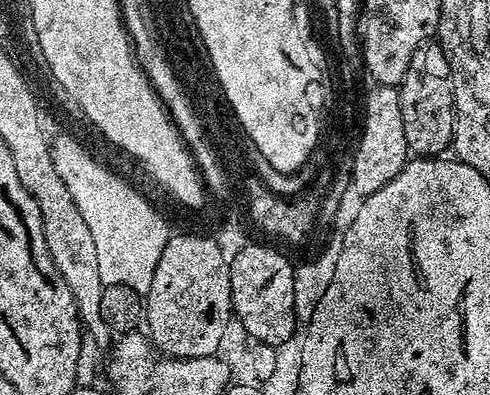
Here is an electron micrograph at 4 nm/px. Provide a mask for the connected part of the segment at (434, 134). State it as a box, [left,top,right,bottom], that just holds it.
[397,40,455,160]

